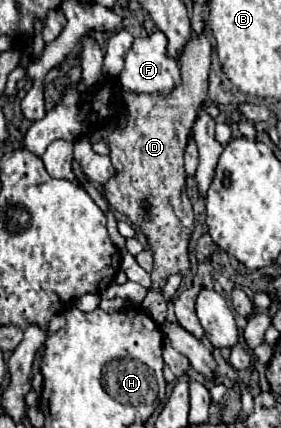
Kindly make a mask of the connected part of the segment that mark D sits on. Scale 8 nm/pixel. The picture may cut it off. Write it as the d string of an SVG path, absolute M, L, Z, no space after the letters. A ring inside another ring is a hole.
M204 31L200 35L192 35L192 41L184 47L184 53L180 57L180 71L182 71L182 83L172 89L170 95L160 97L160 95L136 95L136 93L128 93L122 95L124 97L124 105L128 107L128 123L126 127L116 127L110 133L92 133L90 141L106 141L110 147L110 161L116 169L114 177L108 179L104 183L104 197L108 199L110 207L116 209L118 213L126 215L126 219L130 223L134 223L138 227L140 233L144 233L152 255L154 255L154 269L152 269L152 289L148 289L142 307L144 311L154 319L154 323L162 325L166 321L168 315L168 305L162 297L162 287L166 285L168 277L178 273L178 275L188 275L190 273L190 257L188 257L188 243L190 243L190 235L194 231L194 213L192 213L192 205L190 199L186 195L186 171L184 171L184 149L186 143L190 139L192 133L192 125L198 117L198 111L202 107L204 97L208 95L208 69L210 69L210 33ZM142 203L148 203L148 207L144 207Z

